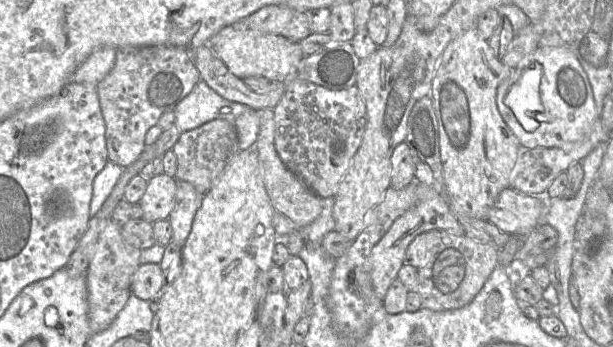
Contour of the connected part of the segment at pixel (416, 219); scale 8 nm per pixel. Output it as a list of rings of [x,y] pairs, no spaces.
[[[418,183],[415,204],[397,218],[380,241],[372,248],[369,255],[370,276],[375,294],[383,300],[391,283],[397,278],[404,265],[405,255],[410,243],[420,234],[431,230],[443,230],[458,235],[465,235],[457,217],[447,201],[430,186]]]

